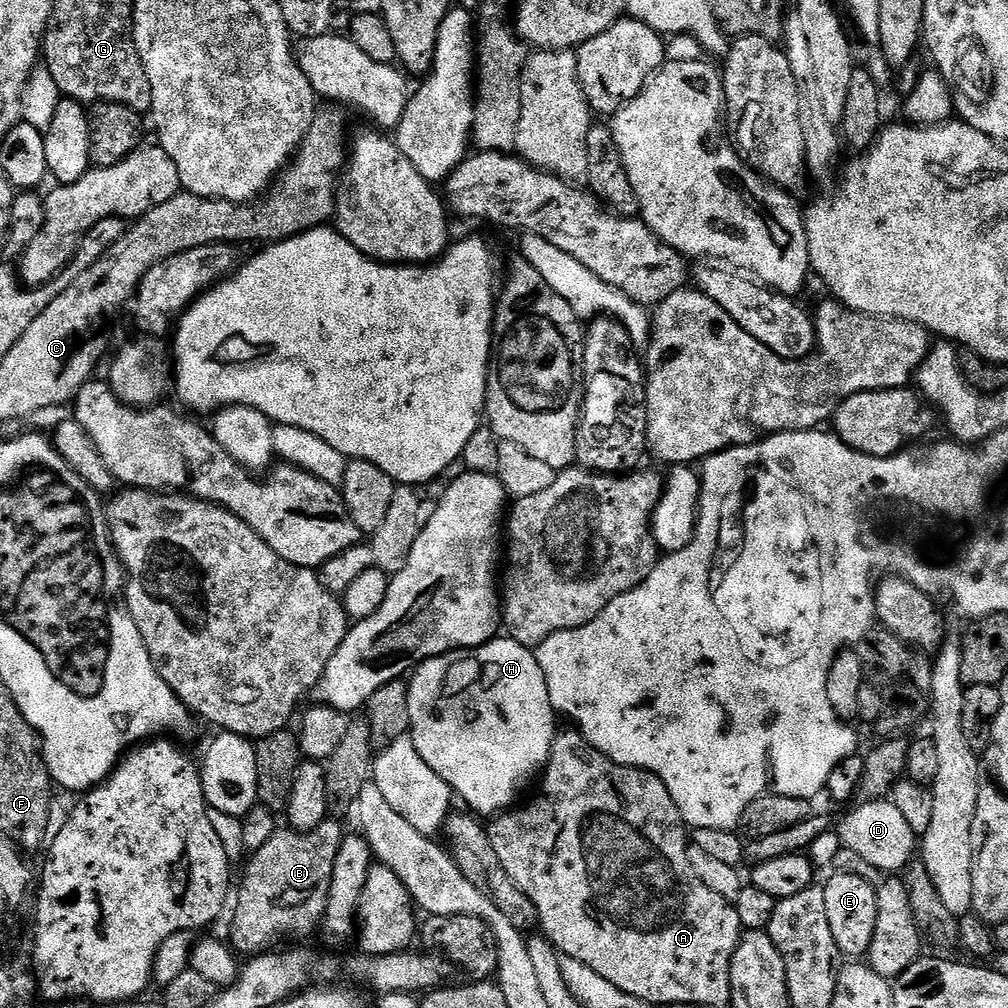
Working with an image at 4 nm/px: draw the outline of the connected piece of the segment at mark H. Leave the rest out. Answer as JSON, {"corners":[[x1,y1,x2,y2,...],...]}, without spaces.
{"corners":[[493,638,477,648,461,648,455,652,447,652,445,656,435,656,422,664,417,664,407,681,407,686,410,702,410,735,418,754,422,754,422,762,426,762,426,766,430,766,430,770,434,770,438,778,445,780,452,787,453,793,459,799,461,796,473,808,469,808,473,813,492,818,499,813,509,811,521,799,520,791,532,779,535,781,541,775,542,769,548,763,552,745,558,736,558,731,556,732,558,716,552,710,550,690,546,690,546,678,542,674,542,666,538,666,535,651,507,638]]}

